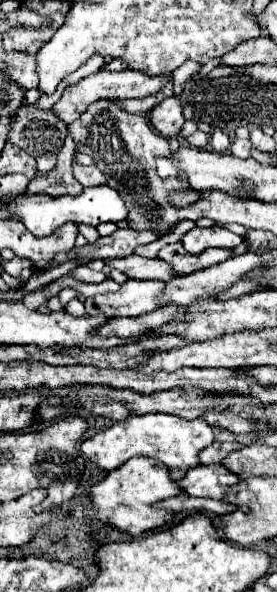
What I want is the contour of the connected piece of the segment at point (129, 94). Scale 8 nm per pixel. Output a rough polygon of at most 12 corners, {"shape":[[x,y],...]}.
{"shape":[[98,70],[64,90],[54,112],[74,122],[98,98],[148,98],[172,78]]}

